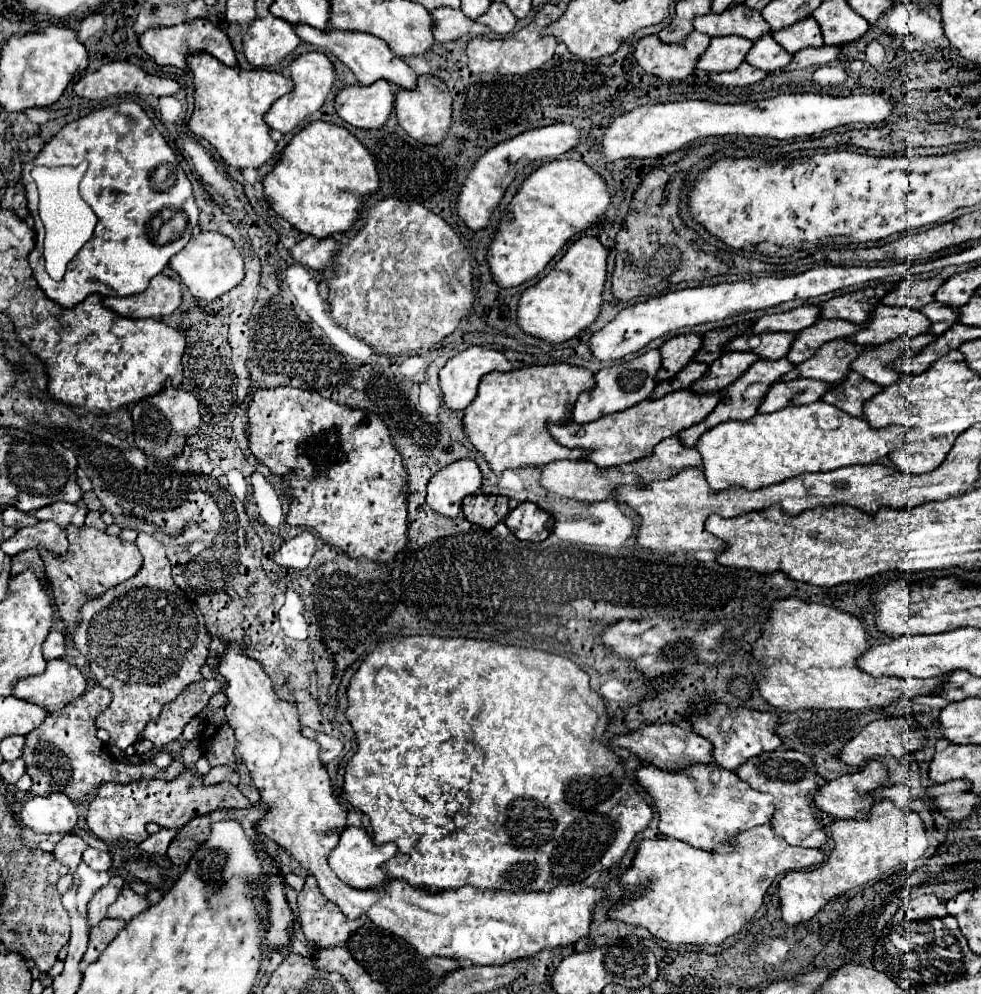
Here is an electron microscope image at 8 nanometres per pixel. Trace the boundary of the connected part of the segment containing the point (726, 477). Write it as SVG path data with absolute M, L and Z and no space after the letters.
M823 400L807 406L787 406L773 414L757 414L747 422L723 422L707 430L695 444L703 458L703 472L713 490L733 486L757 490L795 478L805 472L837 470L853 464L873 464L905 444L907 428L871 428L865 418L855 418Z

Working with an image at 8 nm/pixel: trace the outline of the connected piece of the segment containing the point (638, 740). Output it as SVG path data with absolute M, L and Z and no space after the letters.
M647 724L641 730L629 732L625 736L615 736L611 742L631 750L641 760L651 762L651 764L655 764L663 770L681 770L689 764L697 764L697 762L709 764L709 762L713 762L713 758L711 758L711 748L713 746L709 744L709 740L701 738L699 734L695 734L691 730L689 732L685 732L685 730L679 732L679 728L681 726L677 726L677 724Z

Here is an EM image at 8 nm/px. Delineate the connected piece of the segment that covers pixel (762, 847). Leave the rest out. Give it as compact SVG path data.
M769 824L741 832L733 838L731 844L733 850L721 854L715 850L693 848L691 844L673 838L641 840L633 858L633 866L629 868L629 893L633 897L627 904L623 900L617 906L613 906L609 910L609 918L633 926L643 926L659 940L673 944L721 944L723 940L739 932L753 918L753 914L763 904L767 888L779 874L787 874L791 870L805 870L823 862L821 850L791 846L785 840L777 838Z

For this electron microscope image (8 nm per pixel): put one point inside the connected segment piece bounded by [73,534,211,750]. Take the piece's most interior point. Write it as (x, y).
(145, 640)

